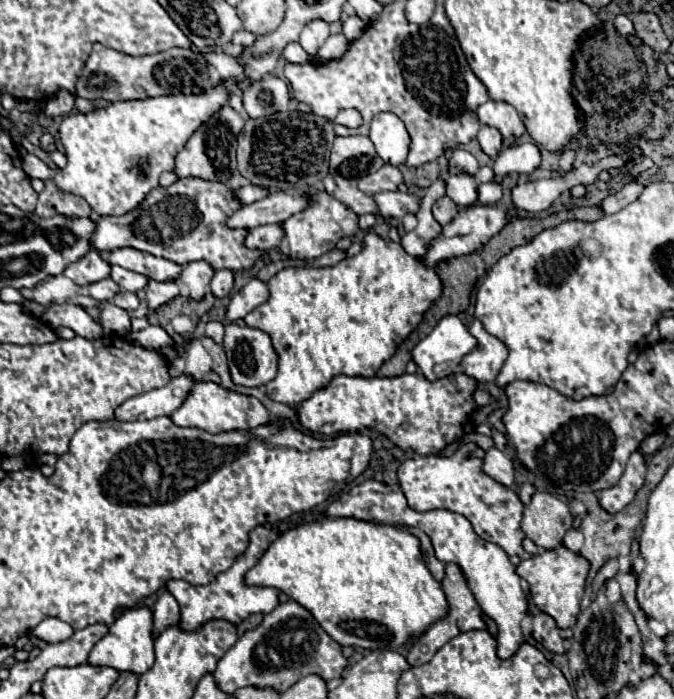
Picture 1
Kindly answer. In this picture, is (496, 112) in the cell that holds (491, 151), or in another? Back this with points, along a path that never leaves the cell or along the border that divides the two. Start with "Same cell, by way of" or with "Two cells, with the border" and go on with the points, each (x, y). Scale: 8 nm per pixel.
Two cells, with the border (481, 124), (489, 125), (490, 127), (495, 127), (496, 129), (498, 129), (498, 131), (500, 131), (500, 133), (502, 134), (503, 140), (505, 142)

